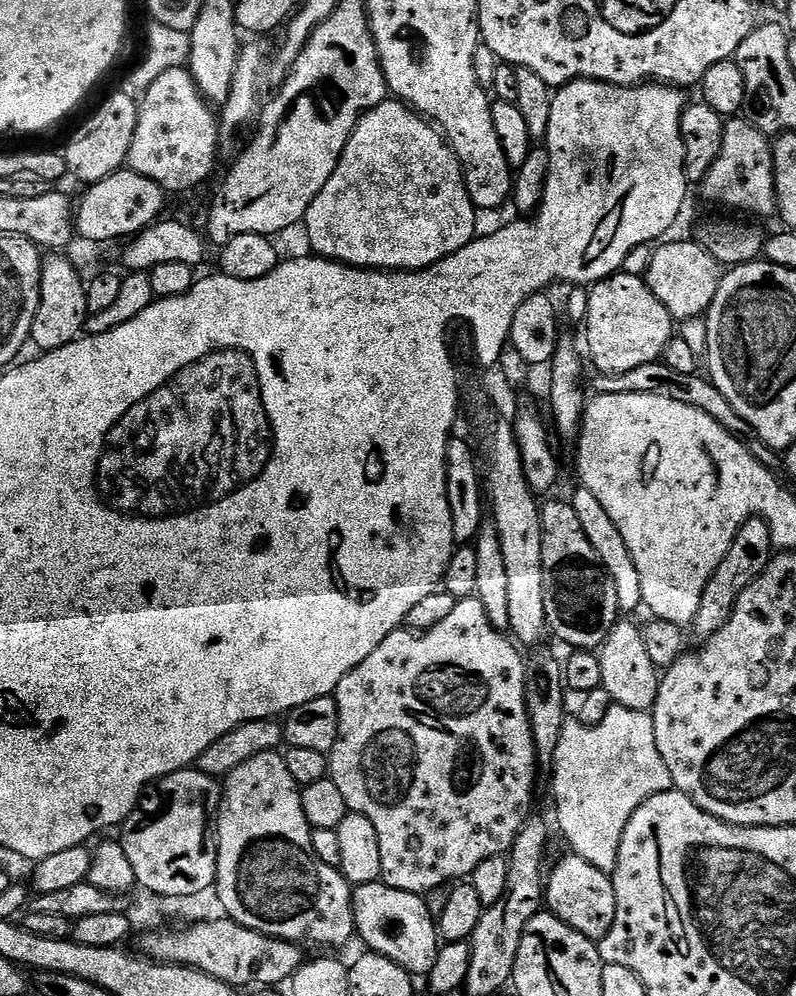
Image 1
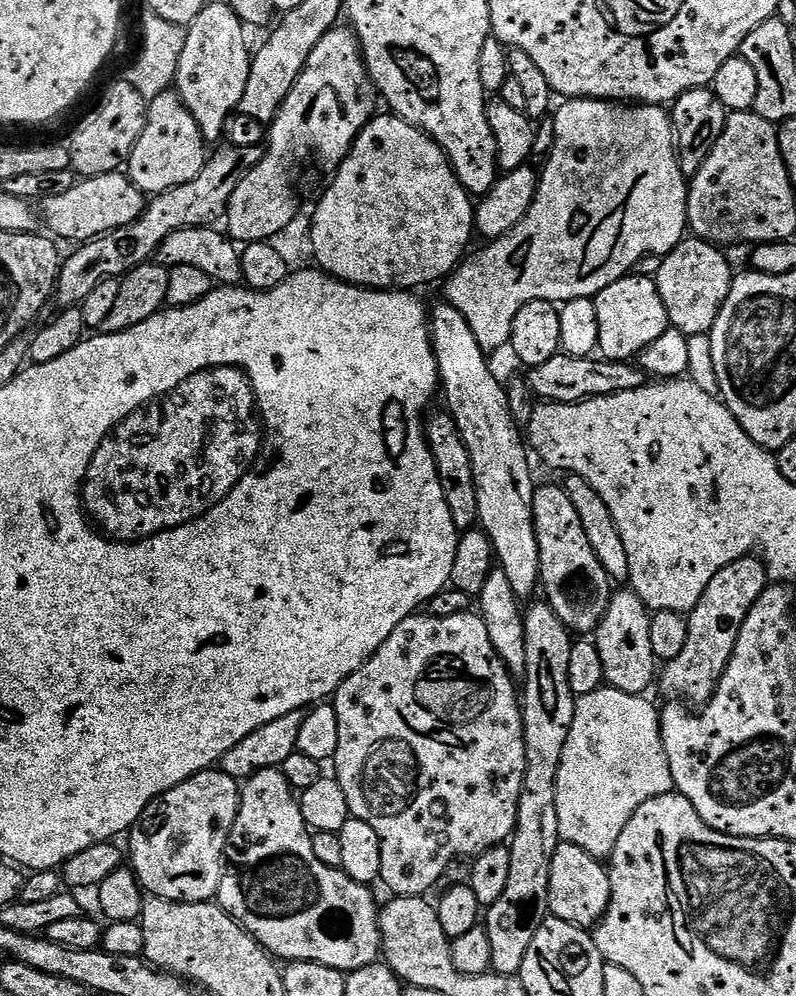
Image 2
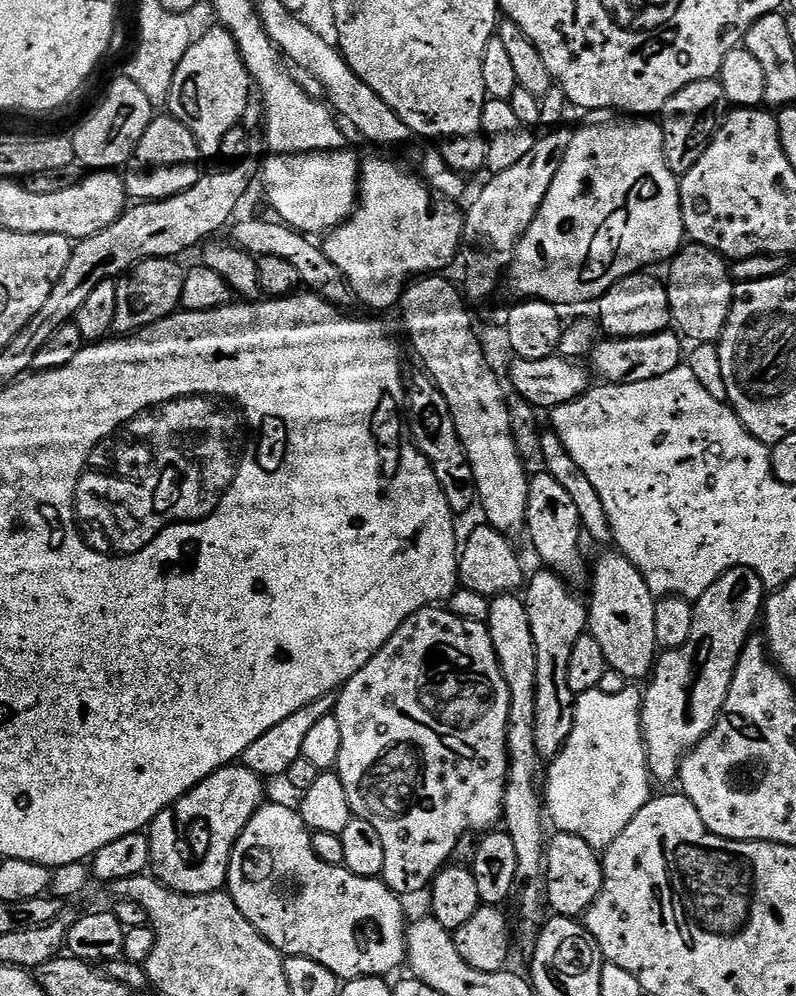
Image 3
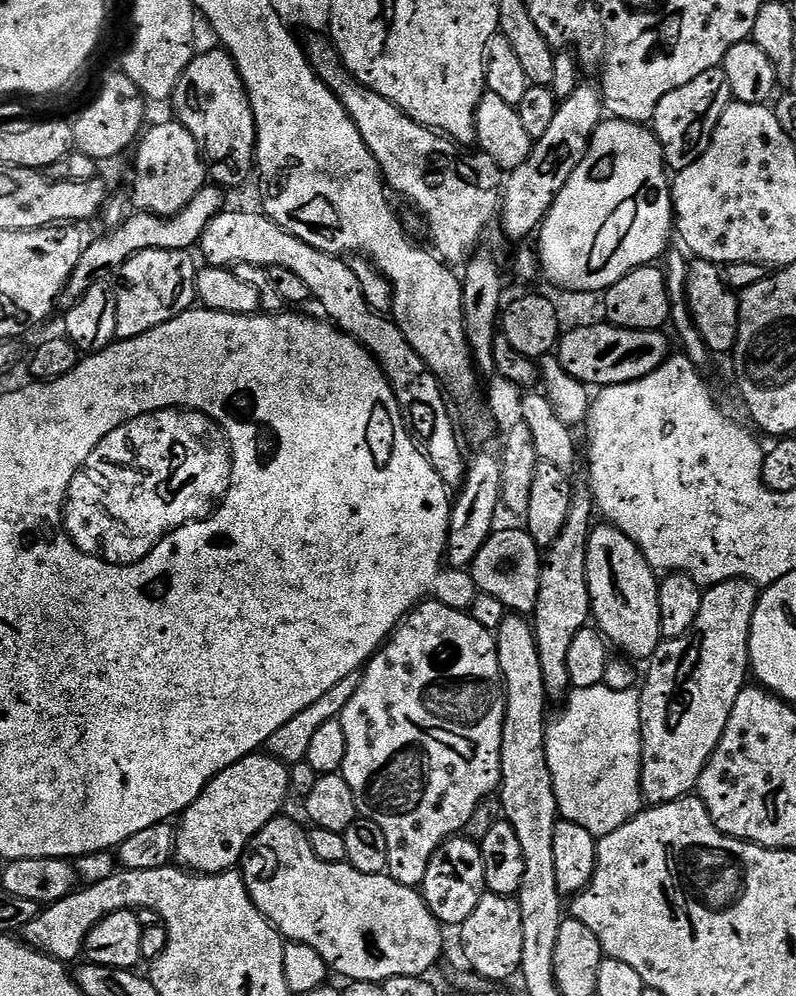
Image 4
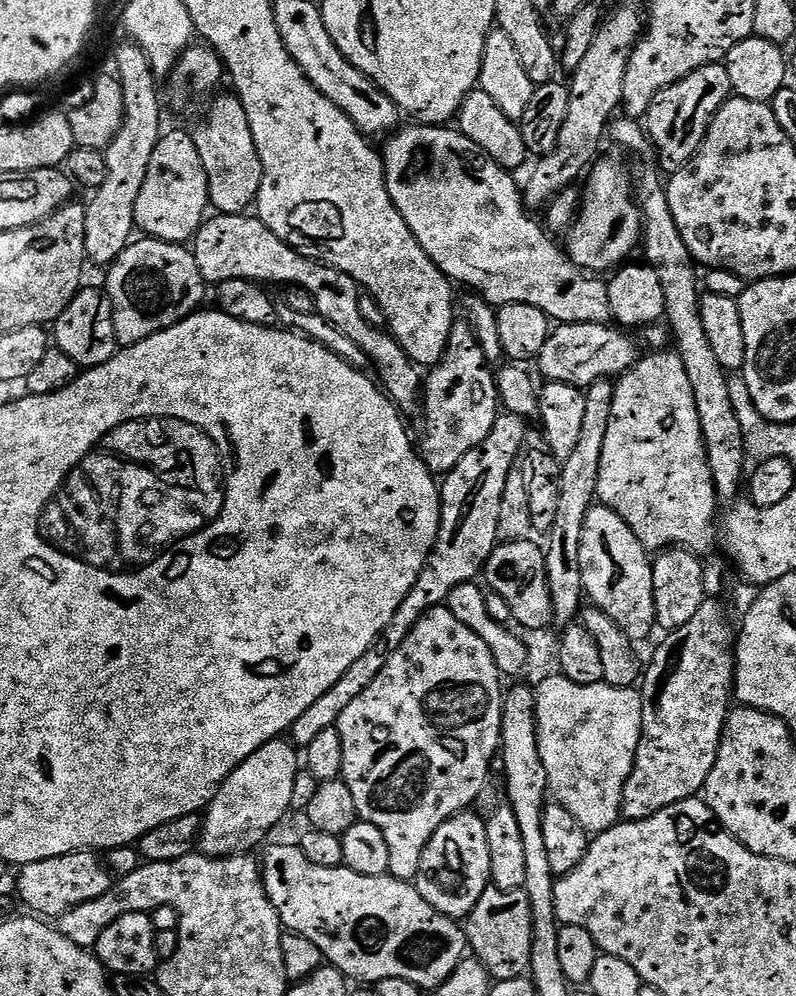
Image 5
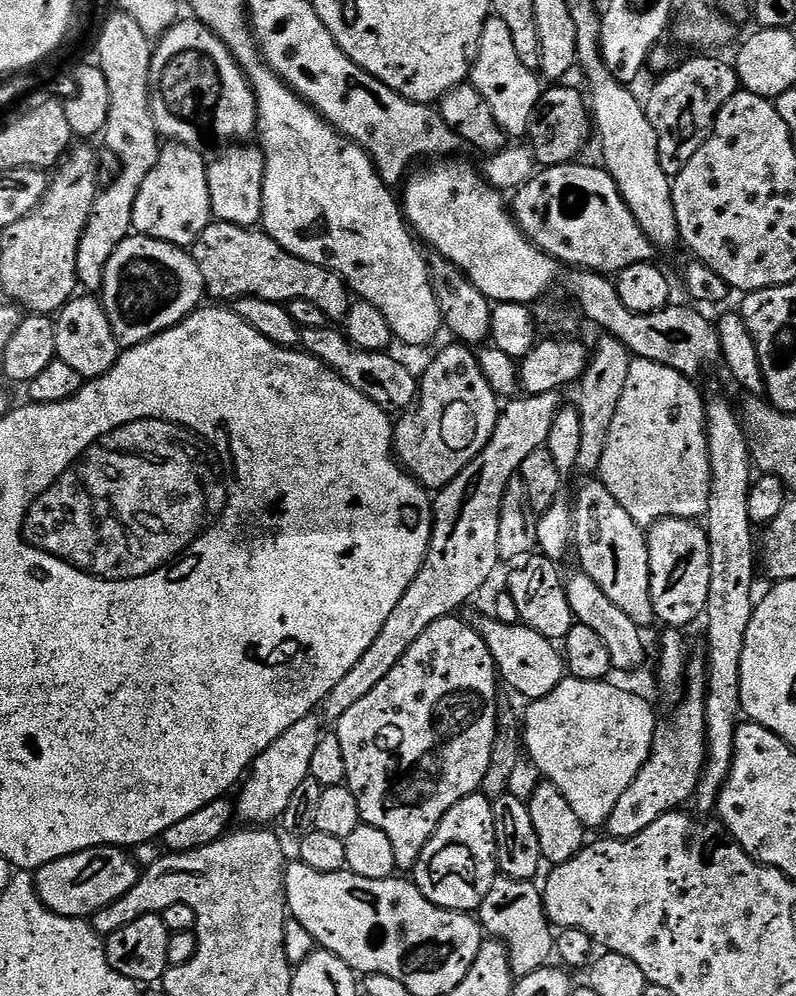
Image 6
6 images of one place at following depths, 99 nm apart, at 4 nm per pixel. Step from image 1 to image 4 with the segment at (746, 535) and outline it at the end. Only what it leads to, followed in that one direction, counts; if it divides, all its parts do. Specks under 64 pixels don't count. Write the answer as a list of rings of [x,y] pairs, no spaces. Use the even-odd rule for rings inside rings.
[[[727,580],[713,584],[702,595],[702,606],[694,626],[682,638],[664,640],[647,661],[648,677],[643,677],[640,693],[640,794],[649,805],[669,804],[685,799],[688,792],[700,783],[700,775],[714,754],[726,722],[730,722],[730,710],[738,702],[738,694],[746,687],[750,676],[748,643],[750,626],[758,599],[758,588],[749,580]]]

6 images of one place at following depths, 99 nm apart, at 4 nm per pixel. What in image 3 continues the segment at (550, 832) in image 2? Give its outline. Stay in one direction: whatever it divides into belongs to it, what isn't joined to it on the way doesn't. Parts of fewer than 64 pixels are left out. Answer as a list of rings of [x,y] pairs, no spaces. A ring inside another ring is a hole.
[[[551,570],[539,571],[533,576],[531,573],[523,589],[522,599],[526,606],[526,614],[530,614],[534,654],[538,658],[534,746],[538,746],[541,761],[551,762],[566,746],[570,730],[574,730],[576,696],[570,690],[570,673],[566,669],[570,666],[570,653],[574,651],[574,642],[578,642],[578,638],[585,635],[588,628],[588,609],[585,601],[580,601],[572,593],[575,591],[558,573]]]

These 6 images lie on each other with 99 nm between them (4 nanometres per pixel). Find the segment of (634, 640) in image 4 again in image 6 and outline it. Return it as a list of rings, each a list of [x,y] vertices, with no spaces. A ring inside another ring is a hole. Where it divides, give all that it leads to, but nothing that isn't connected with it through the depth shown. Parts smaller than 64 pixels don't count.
[[[603,482],[588,484],[574,500],[574,556],[580,559],[579,567],[594,582],[602,594],[630,618],[640,629],[656,620],[650,594],[650,558],[645,529],[626,514],[626,510],[610,494]]]

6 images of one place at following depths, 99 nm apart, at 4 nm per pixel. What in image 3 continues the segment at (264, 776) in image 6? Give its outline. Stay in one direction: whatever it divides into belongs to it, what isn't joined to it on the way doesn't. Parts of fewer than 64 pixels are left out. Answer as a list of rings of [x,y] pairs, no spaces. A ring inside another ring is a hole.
[[[233,762],[227,768],[220,768],[210,774],[169,808],[159,812],[146,832],[152,855],[150,868],[156,879],[176,892],[183,892],[185,896],[221,891],[228,882],[228,867],[236,840],[252,815],[265,803],[264,784],[265,781],[258,774],[254,774],[254,770],[245,768],[243,763]]]

